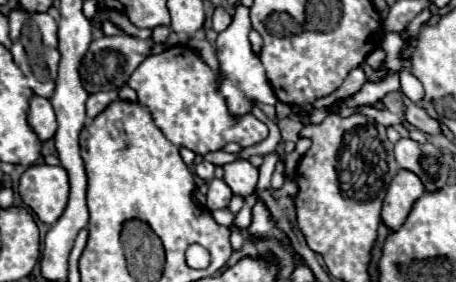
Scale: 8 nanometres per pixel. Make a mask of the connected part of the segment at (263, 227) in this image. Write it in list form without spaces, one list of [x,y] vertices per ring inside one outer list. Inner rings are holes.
[[[257,203],[257,205],[253,207],[253,223],[249,225],[247,233],[249,233],[251,237],[273,235],[273,237],[277,237],[277,239],[281,239],[281,241],[285,239],[285,235],[275,227],[275,221],[271,219],[271,215],[269,215],[269,211],[265,209],[263,203]]]

